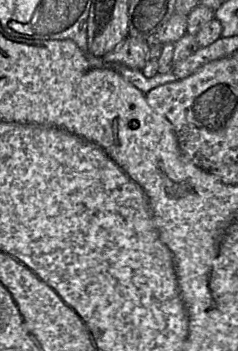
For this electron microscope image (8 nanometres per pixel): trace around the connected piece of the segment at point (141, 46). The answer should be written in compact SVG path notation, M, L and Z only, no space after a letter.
M128 37L112 51L103 55L109 64L122 64L132 69L142 70L150 52L150 43L143 38Z

